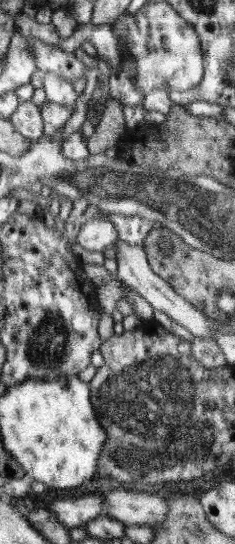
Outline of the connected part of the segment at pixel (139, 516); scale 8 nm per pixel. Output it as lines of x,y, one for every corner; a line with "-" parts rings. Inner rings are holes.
116,487
107,492
105,497
105,514
125,526
157,524
165,520
169,510
167,499
149,493
137,493
129,487

